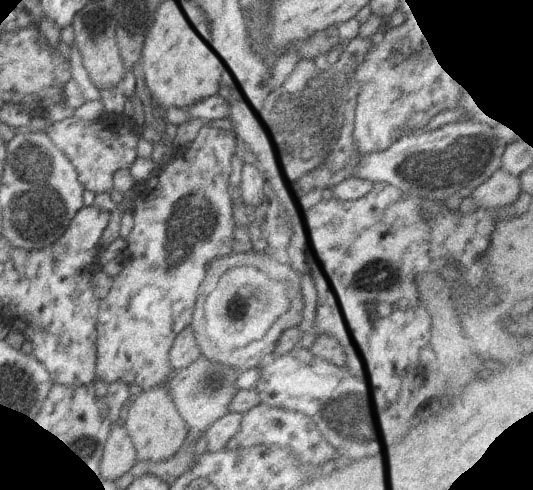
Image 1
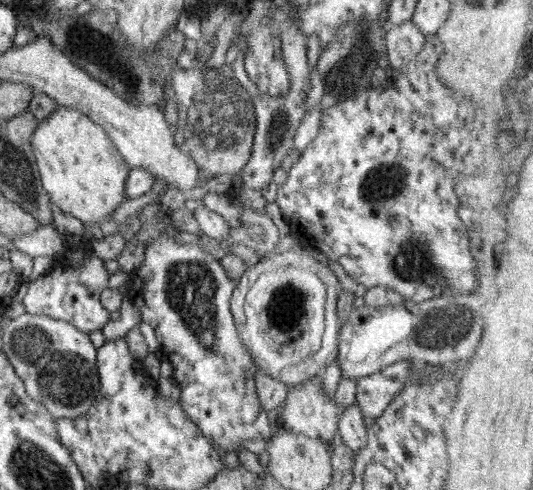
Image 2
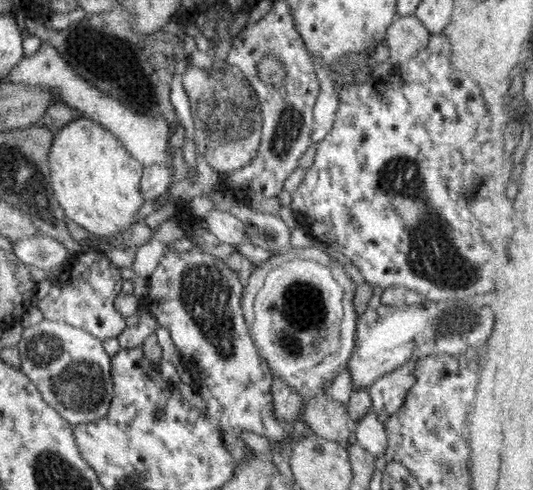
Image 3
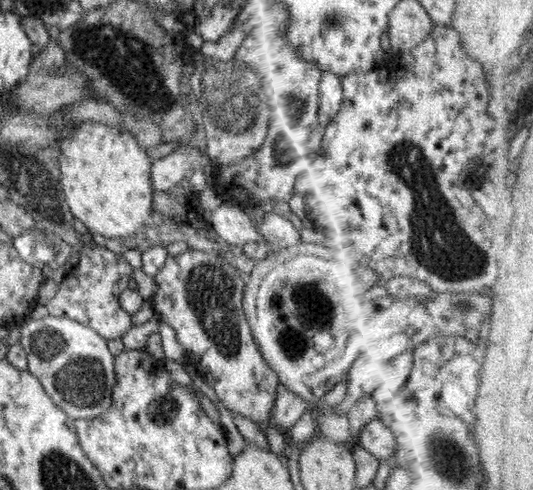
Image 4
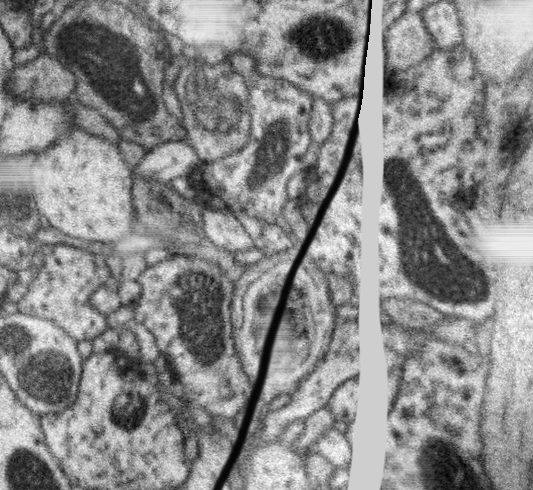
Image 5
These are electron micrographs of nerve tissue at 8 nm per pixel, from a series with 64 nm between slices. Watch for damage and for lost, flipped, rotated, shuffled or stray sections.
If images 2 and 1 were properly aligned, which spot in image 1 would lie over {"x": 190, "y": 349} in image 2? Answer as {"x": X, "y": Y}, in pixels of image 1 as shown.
{"x": 147, "y": 270}

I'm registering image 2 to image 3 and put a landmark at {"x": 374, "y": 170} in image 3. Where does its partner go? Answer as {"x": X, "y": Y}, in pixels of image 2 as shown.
{"x": 365, "y": 174}

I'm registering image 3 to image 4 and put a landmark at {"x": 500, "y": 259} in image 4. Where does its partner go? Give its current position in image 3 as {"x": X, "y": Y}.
{"x": 498, "y": 272}

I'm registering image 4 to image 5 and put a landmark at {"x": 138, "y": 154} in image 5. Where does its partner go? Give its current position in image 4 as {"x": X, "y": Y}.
{"x": 159, "y": 154}

